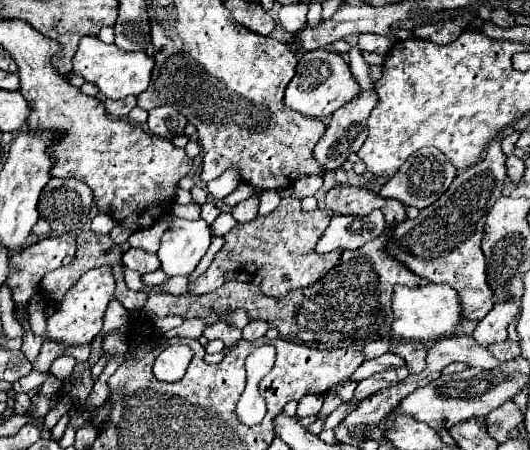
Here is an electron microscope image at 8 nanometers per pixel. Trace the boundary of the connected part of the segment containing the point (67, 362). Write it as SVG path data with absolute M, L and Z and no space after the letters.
M59 356L51 365L50 372L60 381L68 380L77 361L72 356Z

